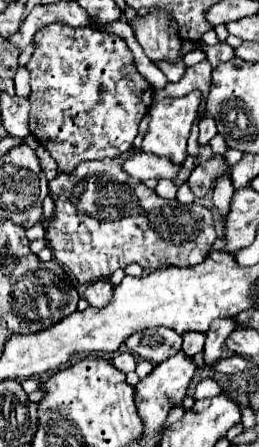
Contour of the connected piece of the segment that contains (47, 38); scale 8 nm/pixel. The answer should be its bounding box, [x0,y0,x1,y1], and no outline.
[27,24,153,172]

